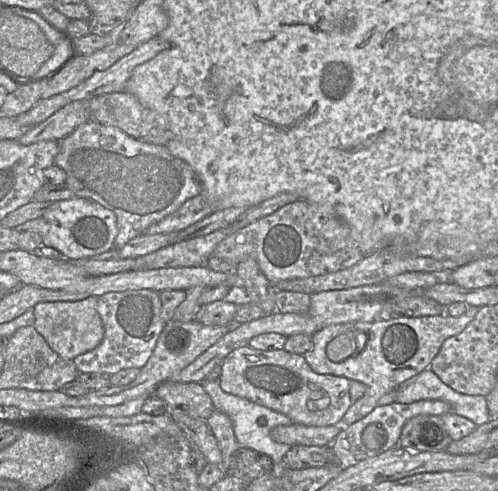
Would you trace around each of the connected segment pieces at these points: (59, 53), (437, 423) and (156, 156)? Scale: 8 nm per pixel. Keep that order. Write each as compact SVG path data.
M26 10L26 18L37 23L47 40L54 46L54 51L50 58L32 77L33 81L48 79L76 54L73 48L73 42L65 33L54 28L38 12Z
M418 415L403 426L398 446L409 451L436 452L446 450L451 442L440 416Z
M94 120L81 124L59 141L59 151L54 164L66 172L65 184L77 197L94 200L115 213L118 225L118 234L114 240L116 248L143 234L150 225L177 211L202 190L201 181L192 167L170 154L164 146L138 140L117 127L105 126Z

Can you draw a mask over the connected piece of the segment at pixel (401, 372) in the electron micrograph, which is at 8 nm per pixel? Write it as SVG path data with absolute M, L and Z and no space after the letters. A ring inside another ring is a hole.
M468 306L458 317L447 314L432 316L402 316L392 315L373 322L350 322L328 325L311 336L312 348L303 354L310 368L318 374L346 377L357 380L366 386L365 394L353 402L342 420L342 427L348 427L364 418L375 407L379 399L386 393L395 390L401 383L429 369L431 361L439 352L443 342L462 332L474 319L479 307ZM339 334L347 334L357 342L357 354L342 362L332 362L326 355L327 344Z

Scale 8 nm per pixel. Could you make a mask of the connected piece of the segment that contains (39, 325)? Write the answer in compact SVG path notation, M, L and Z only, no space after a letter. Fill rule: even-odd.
M91 296L79 301L38 303L32 308L34 328L52 350L62 358L74 360L76 356L96 348L104 338L104 326L97 311L98 298Z

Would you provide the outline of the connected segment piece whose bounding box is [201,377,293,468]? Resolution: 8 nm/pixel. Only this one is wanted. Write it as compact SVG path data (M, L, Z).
M210 377L201 384L204 390L209 394L214 409L225 413L231 419L235 438L239 446L263 453L273 460L277 468L282 467L283 458L291 446L274 441L270 433L271 430L278 425L291 425L293 423L292 420L283 413L256 404L245 398L224 392L216 378Z

